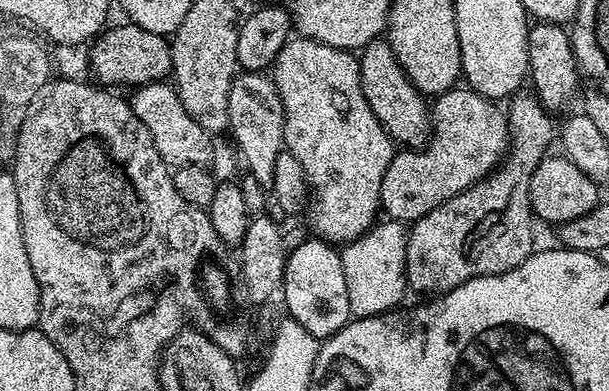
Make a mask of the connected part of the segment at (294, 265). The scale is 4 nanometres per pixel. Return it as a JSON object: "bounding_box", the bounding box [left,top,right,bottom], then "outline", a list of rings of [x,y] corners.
{"bounding_box":[282,237,352,340],"outline":[[[307,237],[303,243],[288,252],[282,295],[289,311],[288,316],[318,340],[325,340],[339,332],[352,320],[340,252],[321,238]]]}

